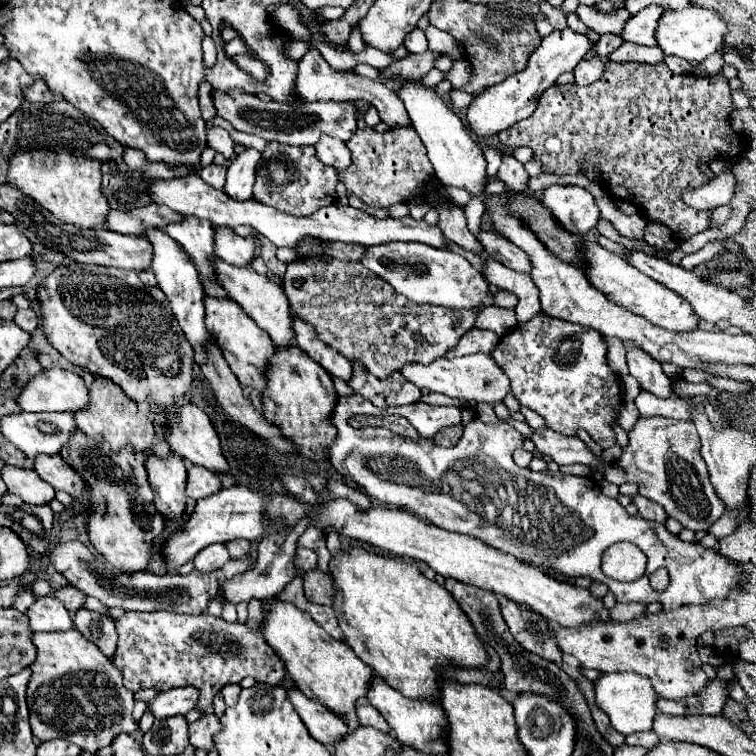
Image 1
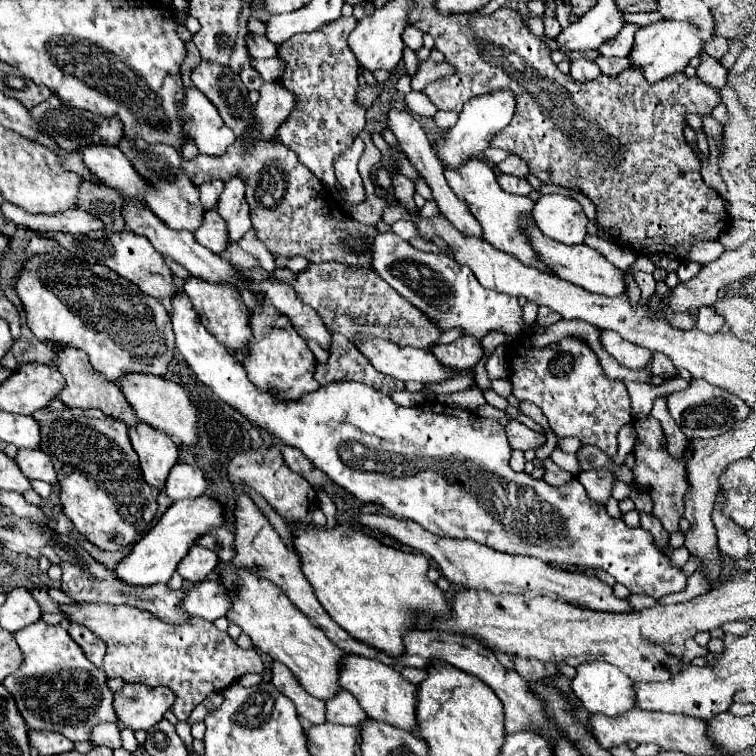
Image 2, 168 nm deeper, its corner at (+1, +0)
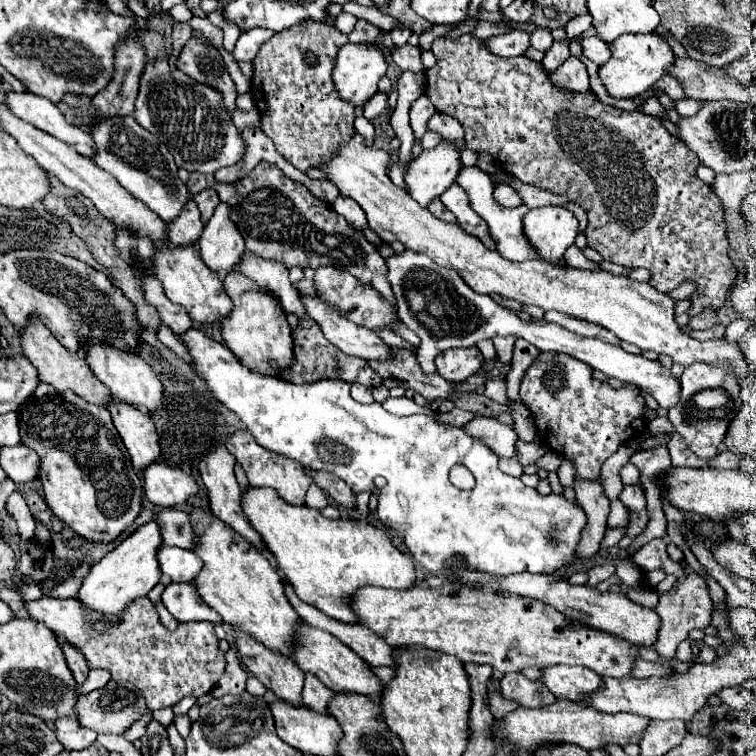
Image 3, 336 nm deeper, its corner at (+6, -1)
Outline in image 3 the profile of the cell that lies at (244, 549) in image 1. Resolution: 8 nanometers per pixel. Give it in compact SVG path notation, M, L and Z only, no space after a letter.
M159 509L155 513L155 523L161 529L161 541L165 545L175 545L183 549L193 547L193 533L187 513L177 509Z

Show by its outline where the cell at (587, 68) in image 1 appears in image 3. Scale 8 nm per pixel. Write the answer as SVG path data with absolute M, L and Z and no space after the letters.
M569 57L563 65L557 67L557 71L549 73L549 81L561 91L569 91L569 93L589 91L587 67L577 57Z

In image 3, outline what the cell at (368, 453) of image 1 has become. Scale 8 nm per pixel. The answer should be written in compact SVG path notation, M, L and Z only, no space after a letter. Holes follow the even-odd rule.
M193 329L191 333L187 333L187 337L179 337L179 339L189 347L189 353L193 355L193 361L195 361L195 365L197 365L197 373L201 375L201 379L205 379L207 387L215 393L215 397L217 397L229 411L233 411L233 413L239 415L239 419L243 421L243 425L253 433L255 441L257 441L261 447L265 447L265 449L269 449L269 451L273 451L273 453L279 453L279 455L283 455L283 457L301 461L303 465L307 465L307 467L313 469L313 471L329 471L329 473L335 473L335 475L337 475L339 479L343 479L355 493L365 491L365 489L379 491L379 507L377 507L377 515L379 515L381 523L387 525L387 527L393 527L393 529L405 539L405 545L407 545L407 549L411 551L413 559L419 561L431 575L443 575L443 573L445 573L445 561L449 561L449 559L453 559L453 557L457 557L457 555L463 557L463 567L465 567L465 569L481 571L481 573L491 573L491 575L511 575L511 573L525 573L525 571L527 571L527 573L553 573L557 567L561 567L561 565L565 565L565 563L569 563L569 561L575 559L575 545L579 543L579 539L581 539L581 529L585 527L585 521L587 521L585 511L583 511L579 505L567 501L567 499L561 497L561 495L555 495L555 493L551 493L551 495L539 495L537 489L525 487L525 485L521 483L521 479L515 479L515 477L511 477L511 475L505 475L505 473L497 467L497 461L499 461L499 459L495 457L495 453L491 453L481 441L475 441L473 437L467 437L467 433L463 433L463 427L445 427L445 425L433 421L433 417L429 417L429 415L397 417L397 415L387 413L379 403L361 405L361 403L357 403L357 401L351 397L351 393L349 393L349 391L351 391L351 385L347 385L345 381L331 381L331 379L327 379L327 381L319 381L319 383L311 383L311 385L295 385L295 383L287 385L287 381L279 381L277 377L269 377L269 375L255 373L255 371L251 371L249 367L241 365L241 361L231 353L229 347L217 343L213 337L205 335L201 329ZM455 463L463 463L463 465L473 473L477 485L475 485L471 491L461 491L461 489L457 489L457 487L453 487L453 485L449 483L449 469L451 469L451 465L455 465ZM377 475L383 475L383 477L387 479L387 485L385 485L383 489L377 489L377 487L373 485L373 479L375 479Z

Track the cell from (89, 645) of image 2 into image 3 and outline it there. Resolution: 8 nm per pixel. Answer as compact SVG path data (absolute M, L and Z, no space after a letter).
M63 645L63 653L65 653L65 661L67 661L67 667L71 669L73 673L73 679L77 685L83 685L85 679L87 679L87 673L89 673L89 667L87 667L87 659L83 657L83 653L79 649L75 649L73 645Z

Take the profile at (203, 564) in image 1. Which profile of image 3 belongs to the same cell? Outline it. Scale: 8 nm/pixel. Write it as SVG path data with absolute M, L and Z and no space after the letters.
M161 545L157 549L157 561L159 561L161 573L175 583L193 581L195 575L199 573L199 567L203 567L199 557L191 549L167 547L167 545Z

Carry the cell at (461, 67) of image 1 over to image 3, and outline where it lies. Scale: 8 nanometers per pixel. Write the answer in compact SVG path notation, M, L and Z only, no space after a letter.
M409 43L391 49L393 61L403 69L403 71L423 71L421 59L419 59L419 47L413 47Z

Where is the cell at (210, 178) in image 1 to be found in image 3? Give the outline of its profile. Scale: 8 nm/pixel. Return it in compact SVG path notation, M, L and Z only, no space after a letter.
M203 189L201 193L197 193L197 195L193 197L193 201L199 205L201 221L203 221L203 223L207 223L207 219L213 215L215 207L221 203L219 197L217 197L217 193L215 193L215 189Z

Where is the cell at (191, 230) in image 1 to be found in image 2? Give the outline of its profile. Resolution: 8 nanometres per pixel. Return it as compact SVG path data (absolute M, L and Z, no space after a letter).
M126 136L120 140L118 148L128 156L128 160L132 162L132 166L136 168L136 172L140 172L144 178L148 178L148 182L152 182L152 192L148 192L148 196L144 196L148 208L152 208L152 212L172 230L188 230L188 232L196 232L200 228L200 224L204 222L204 208L198 200L198 188L188 180L188 176L184 176L182 168L180 168L180 152L166 144L148 144L140 138L136 140L128 140Z

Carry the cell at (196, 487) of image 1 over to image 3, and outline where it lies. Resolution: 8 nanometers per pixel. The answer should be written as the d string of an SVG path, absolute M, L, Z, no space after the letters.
M153 461L143 471L143 491L155 507L175 507L197 495L199 485L185 471Z

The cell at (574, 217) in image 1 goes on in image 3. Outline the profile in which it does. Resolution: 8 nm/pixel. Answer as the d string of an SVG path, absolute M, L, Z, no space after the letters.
M537 207L523 217L523 235L545 261L559 261L575 241L577 219L563 207Z

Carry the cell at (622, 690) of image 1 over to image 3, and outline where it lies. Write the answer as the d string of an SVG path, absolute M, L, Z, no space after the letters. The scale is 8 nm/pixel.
M551 665L541 669L539 681L547 685L547 689L555 697L565 697L571 701L579 701L587 693L593 693L603 683L601 677L583 665Z

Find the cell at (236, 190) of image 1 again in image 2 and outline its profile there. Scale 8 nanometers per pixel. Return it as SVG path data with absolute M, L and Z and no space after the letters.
M230 178L224 186L224 192L218 200L218 214L224 216L228 224L228 238L230 242L238 242L248 230L250 230L250 214L248 214L248 202L244 198L246 186L240 178Z

